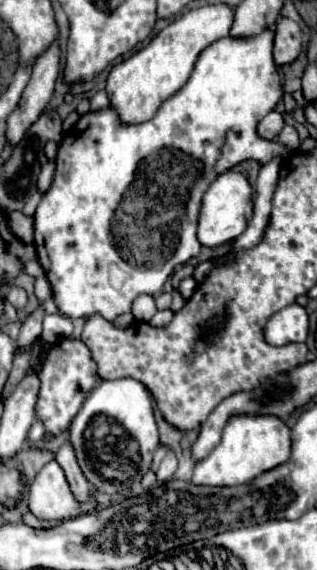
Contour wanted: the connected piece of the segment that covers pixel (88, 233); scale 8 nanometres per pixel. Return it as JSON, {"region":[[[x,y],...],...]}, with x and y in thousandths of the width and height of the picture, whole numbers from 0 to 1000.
{"region":[[[839,53],[789,70],[713,63],[662,77],[631,95],[599,140],[524,175],[467,214],[372,221],[353,189],[334,189],[322,196],[278,196],[208,232],[177,274],[170,319],[132,344],[107,375],[120,460],[164,502],[164,519],[189,551],[252,558],[309,547],[360,565],[379,551],[416,547],[429,519],[498,516],[568,463],[631,446],[637,428],[618,418],[625,375],[656,326],[707,302],[681,284],[732,221],[751,214],[757,221],[789,221],[782,281],[839,288],[864,277],[921,270],[915,260],[877,256],[868,246],[826,246],[808,228],[814,214],[864,193],[896,165],[871,112],[858,116],[858,67],[864,56]]]}

